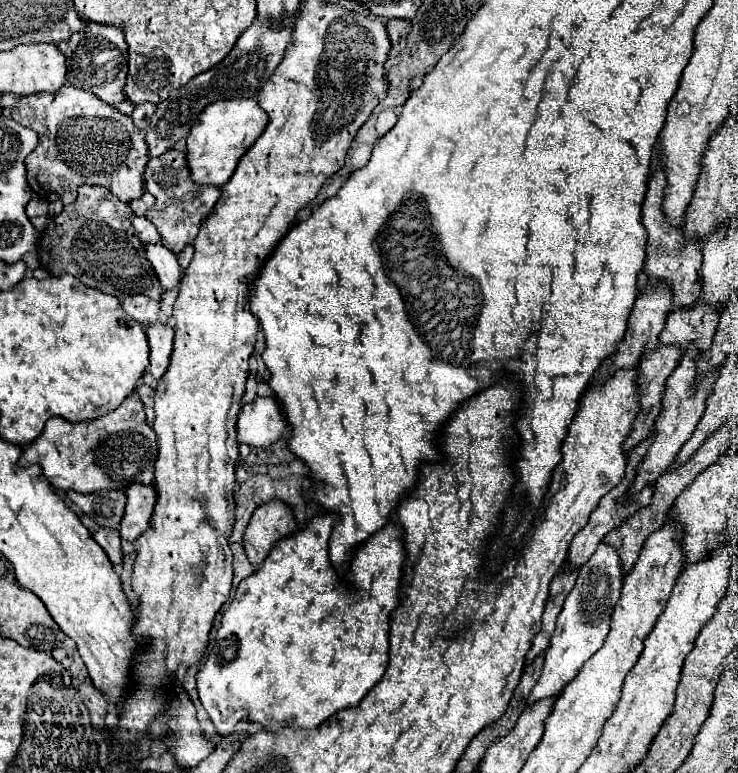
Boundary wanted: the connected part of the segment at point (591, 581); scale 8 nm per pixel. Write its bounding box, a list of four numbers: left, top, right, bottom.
[528,544,622,704]

